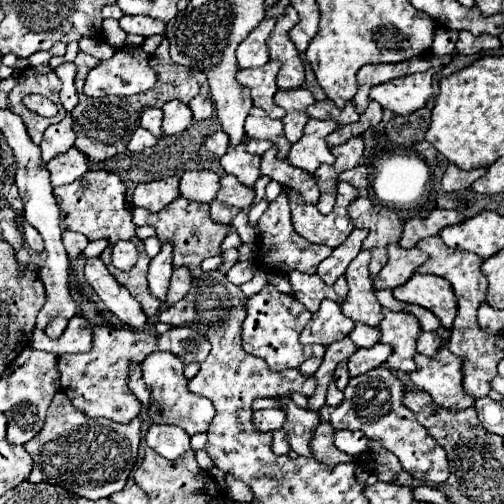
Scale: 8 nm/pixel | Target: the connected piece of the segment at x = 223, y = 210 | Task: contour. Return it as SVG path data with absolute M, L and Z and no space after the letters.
M212 200L212 202L210 202L210 218L212 218L214 222L218 222L218 224L230 224L232 218L234 218L238 212L240 212L238 208L226 206L226 204L218 202L218 200Z

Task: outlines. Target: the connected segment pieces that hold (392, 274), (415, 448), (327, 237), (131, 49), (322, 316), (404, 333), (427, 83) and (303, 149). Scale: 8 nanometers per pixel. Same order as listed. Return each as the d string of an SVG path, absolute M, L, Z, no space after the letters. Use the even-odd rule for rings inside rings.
M398 244L388 246L388 256L388 264L374 278L376 288L396 288L400 284L406 284L414 276L416 268L428 260L426 252L418 248L406 250Z
M380 366L364 376L350 378L344 390L344 402L336 407L324 405L319 410L320 420L332 424L334 430L362 430L368 438L380 440L386 450L392 450L402 462L402 468L410 472L414 478L442 484L450 474L446 452L424 430L424 426L418 424L416 414L402 406L402 396L402 382L388 368Z
M348 182L338 184L336 208L328 216L320 214L312 204L304 204L304 198L296 190L288 190L288 198L296 232L312 244L326 244L330 248L336 248L354 230L354 224L348 216L348 206L358 198L358 190Z
M124 46L114 58L102 60L90 70L84 94L90 98L102 96L132 96L146 92L156 84L156 74L148 66L148 54L140 46Z
M324 300L324 304L320 304L320 310L312 314L312 320L306 324L300 342L328 346L336 340L346 338L352 328L354 322L342 314L340 304L336 304L334 300Z
M384 308L382 314L384 320L380 322L380 340L394 348L394 354L386 360L386 366L396 372L414 372L418 368L414 356L418 354L416 340L422 334L420 322L412 314L392 312L388 308Z
M428 70L422 74L390 80L388 84L378 84L370 90L370 98L376 100L384 110L410 116L412 112L424 108L432 96L432 76L434 70Z
M328 118L328 120L310 120L304 126L304 134L302 138L292 144L288 162L308 174L314 174L314 170L320 164L332 164L334 156L330 152L330 148L326 146L326 136L332 134L338 128L336 120Z

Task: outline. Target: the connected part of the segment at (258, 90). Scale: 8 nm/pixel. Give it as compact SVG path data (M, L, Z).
M270 60L260 68L246 68L238 72L238 82L248 86L252 90L252 100L254 106L264 108L268 116L272 118L282 118L284 110L274 106L274 94L278 92L276 86L276 74L280 70L280 62L278 60Z

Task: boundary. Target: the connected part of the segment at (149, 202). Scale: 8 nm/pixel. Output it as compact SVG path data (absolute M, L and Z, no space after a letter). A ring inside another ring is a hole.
M172 176L168 180L154 180L148 184L140 184L140 186L136 186L136 190L132 194L134 206L146 208L150 212L164 210L178 196L180 196L180 190L178 190L178 178L176 176Z

